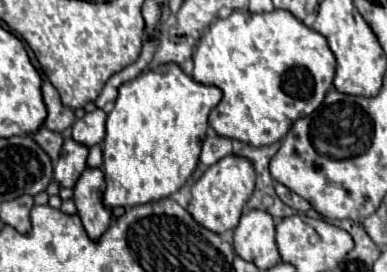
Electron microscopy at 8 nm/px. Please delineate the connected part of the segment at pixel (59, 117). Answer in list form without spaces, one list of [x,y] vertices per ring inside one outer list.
[[[50,81],[42,83],[42,97],[44,97],[44,103],[46,103],[46,111],[48,111],[44,127],[50,129],[50,131],[58,131],[58,133],[66,131],[76,119],[74,111],[60,103],[60,95]]]

